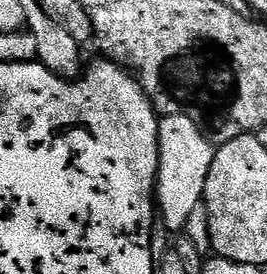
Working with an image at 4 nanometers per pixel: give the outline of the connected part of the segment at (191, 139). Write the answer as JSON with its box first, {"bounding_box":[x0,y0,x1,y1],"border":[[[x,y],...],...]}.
{"bounding_box":[156,116,215,233],"border":[[[164,116],[159,119],[156,212],[167,232],[181,233],[192,216],[192,210],[203,207],[202,195],[215,151],[215,145],[198,129],[196,122],[192,122],[192,118]]]}

